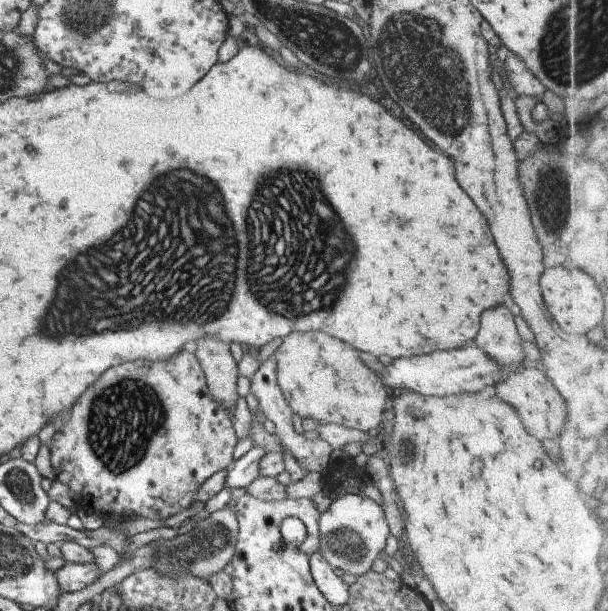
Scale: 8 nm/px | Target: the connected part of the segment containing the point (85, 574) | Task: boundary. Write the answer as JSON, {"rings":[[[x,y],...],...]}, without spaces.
{"rings":[[[95,561],[87,564],[66,562],[65,565],[55,573],[61,594],[76,593],[77,591],[83,590],[85,587],[95,583],[101,575],[103,575],[103,572],[100,572]]]}

